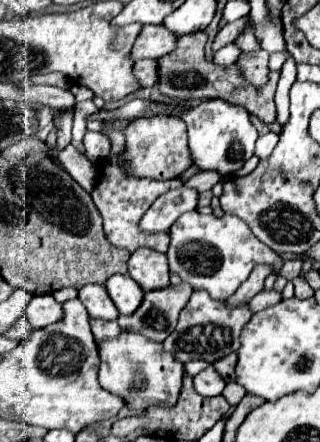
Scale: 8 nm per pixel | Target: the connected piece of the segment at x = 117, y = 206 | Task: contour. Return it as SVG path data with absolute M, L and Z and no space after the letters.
M115 120L113 122L113 128L109 128L105 134L109 136L111 140L111 154L99 164L99 174L105 176L101 182L97 182L95 190L91 192L91 198L95 202L95 206L99 208L101 212L101 218L103 218L103 228L105 228L105 238L117 246L117 248L125 248L129 252L133 252L135 248L155 248L157 252L167 252L167 246L169 246L169 232L163 232L163 234L143 234L139 230L139 218L143 216L143 212L149 210L149 206L165 192L169 190L175 190L179 188L183 182L179 178L175 180L167 180L167 182L155 182L155 180L149 180L149 178L133 178L129 176L123 168L119 168L119 156L123 154L125 150L125 138L121 134L121 126L125 124L125 120Z

